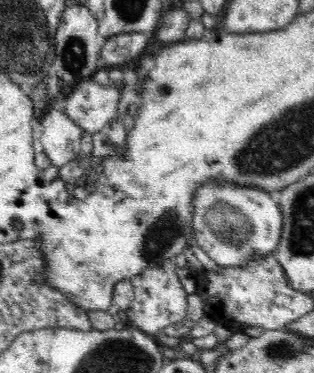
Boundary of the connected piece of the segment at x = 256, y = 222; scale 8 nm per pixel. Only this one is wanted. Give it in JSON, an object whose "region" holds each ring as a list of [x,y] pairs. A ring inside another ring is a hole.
{"region":[[[230,182],[208,183],[194,195],[194,238],[205,254],[219,266],[245,266],[250,261],[272,256],[281,238],[283,215],[275,194],[244,188]],[[198,193],[198,197],[196,197]]]}

